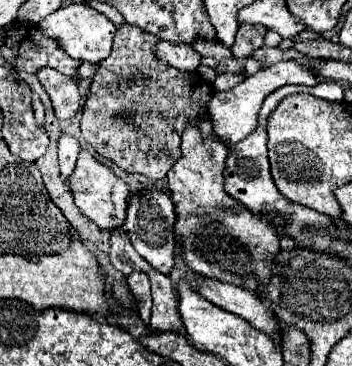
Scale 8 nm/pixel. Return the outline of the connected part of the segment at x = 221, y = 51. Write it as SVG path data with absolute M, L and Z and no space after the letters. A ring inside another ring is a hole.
M199 40L193 48L195 48L197 52L201 52L201 56L211 56L211 58L215 58L217 62L225 62L225 60L229 60L229 58L233 56L231 50L229 50L225 44L221 44L221 42Z

